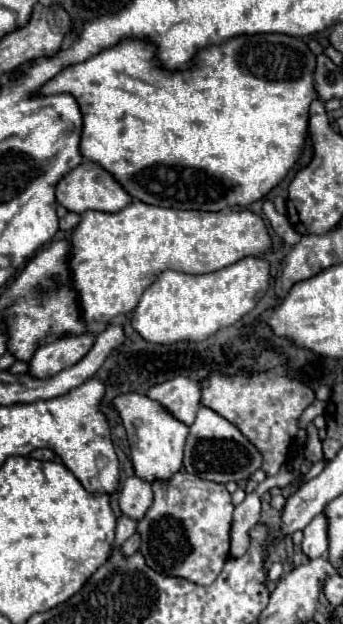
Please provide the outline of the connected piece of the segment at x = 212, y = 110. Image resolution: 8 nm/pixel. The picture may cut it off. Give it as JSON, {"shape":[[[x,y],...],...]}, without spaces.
{"shape":[[[241,34],[233,36],[223,44],[215,46],[205,46],[201,48],[187,70],[167,70],[163,68],[159,56],[157,56],[157,46],[151,40],[145,38],[123,38],[115,46],[101,50],[99,54],[87,58],[85,62],[79,62],[75,66],[65,66],[55,78],[51,78],[47,84],[43,84],[37,94],[41,96],[51,96],[51,94],[71,94],[83,114],[83,132],[81,132],[81,144],[79,152],[83,158],[103,166],[115,182],[135,200],[141,200],[145,204],[153,206],[165,206],[167,208],[181,208],[181,210],[209,210],[209,212],[219,212],[225,208],[233,206],[247,206],[259,198],[263,198],[273,186],[277,186],[289,168],[299,158],[299,152],[305,142],[307,134],[307,118],[309,118],[309,104],[313,98],[317,98],[317,92],[313,88],[313,72],[315,72],[315,54],[307,48],[307,44],[301,38],[285,36],[285,34]]]}

